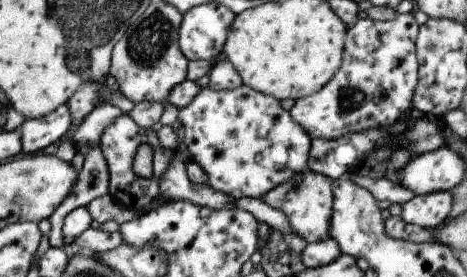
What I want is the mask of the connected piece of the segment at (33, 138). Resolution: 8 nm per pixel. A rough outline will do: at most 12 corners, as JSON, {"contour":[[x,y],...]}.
{"contour":[[65,103],[17,129],[21,150],[34,154],[66,135]]}

